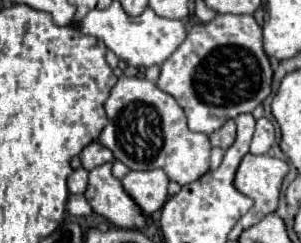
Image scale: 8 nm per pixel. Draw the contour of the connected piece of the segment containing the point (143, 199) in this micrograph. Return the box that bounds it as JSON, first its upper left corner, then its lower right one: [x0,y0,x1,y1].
[123,169,169,215]

